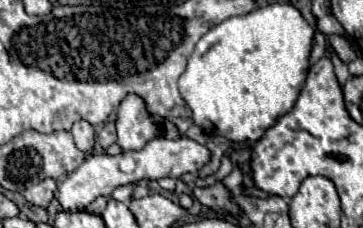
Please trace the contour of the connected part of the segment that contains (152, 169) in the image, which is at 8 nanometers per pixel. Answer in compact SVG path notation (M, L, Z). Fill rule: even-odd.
M157 137L157 139L151 139L139 151L123 151L115 157L107 153L95 153L95 155L89 155L73 173L67 175L67 179L57 189L57 199L65 211L83 211L95 197L111 195L113 189L121 185L143 181L143 179L147 181L161 179L165 175L171 179L179 179L183 173L199 171L209 159L211 159L211 151L205 145L199 145L197 141L187 137L181 137L181 139Z

